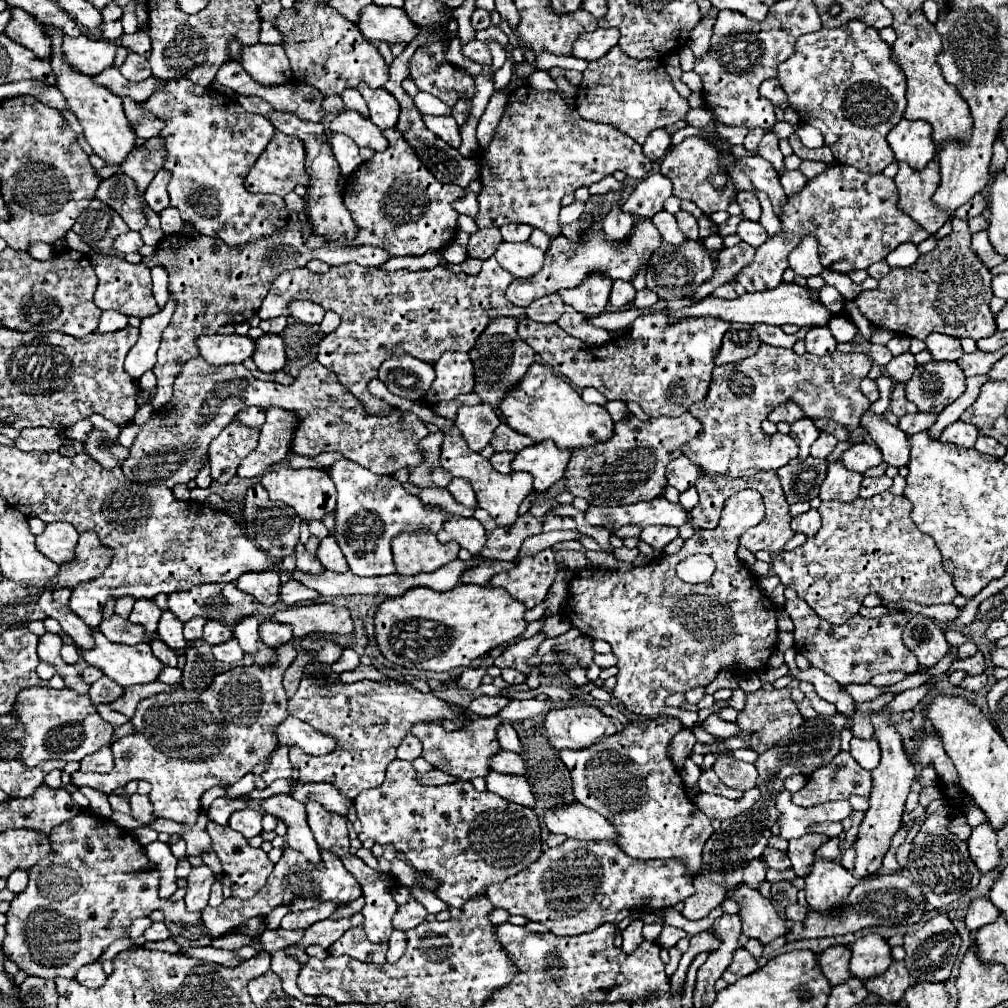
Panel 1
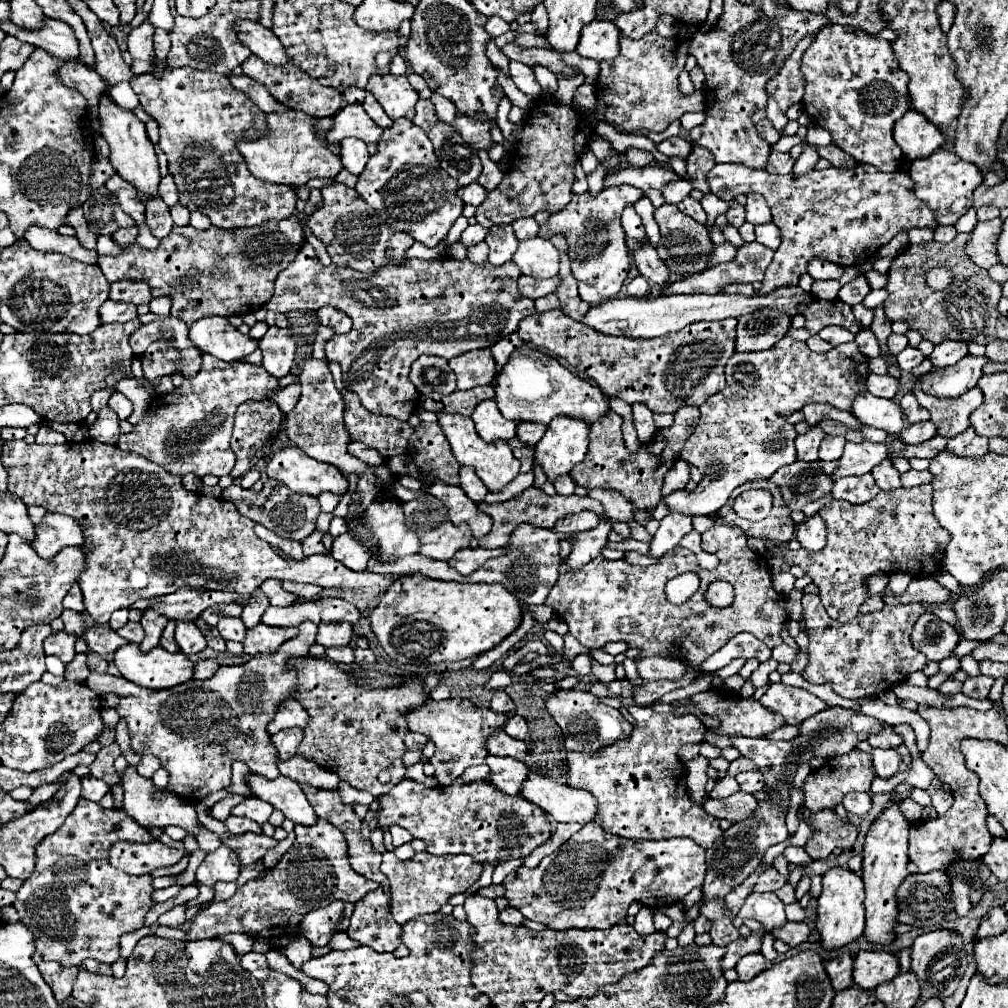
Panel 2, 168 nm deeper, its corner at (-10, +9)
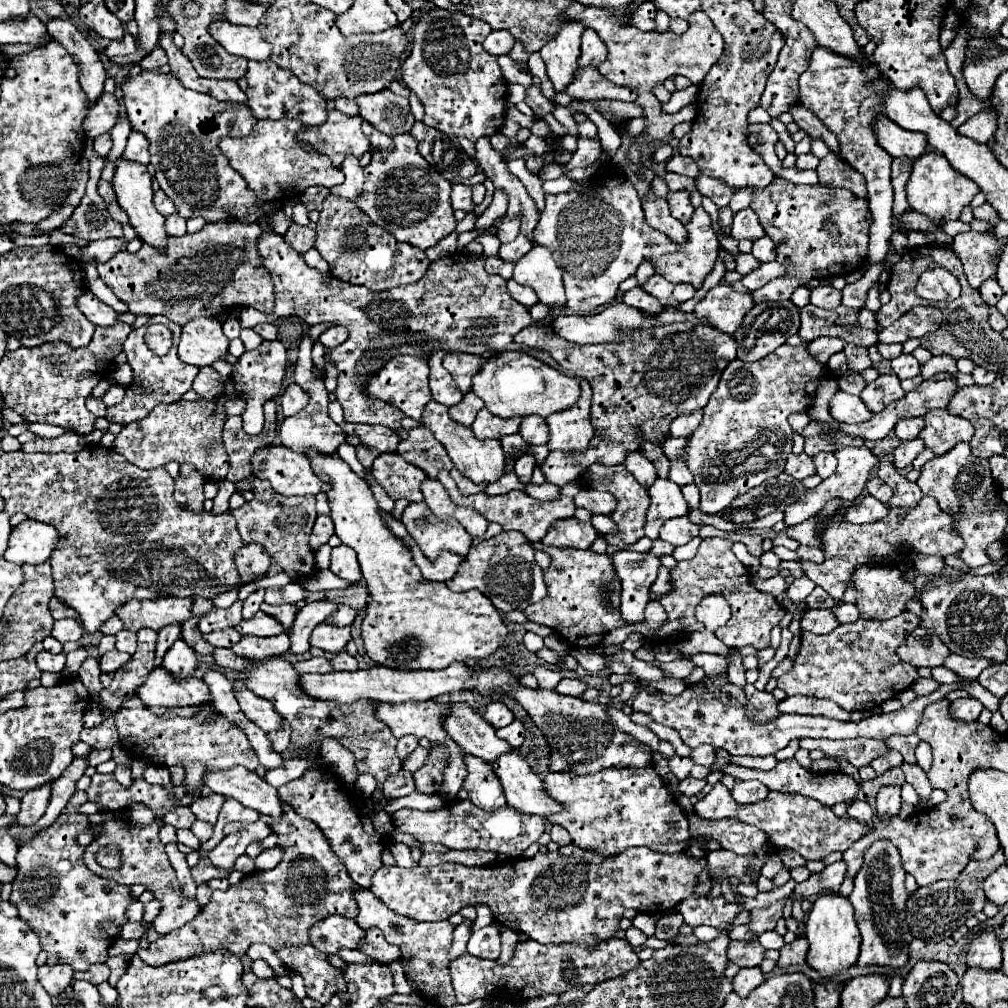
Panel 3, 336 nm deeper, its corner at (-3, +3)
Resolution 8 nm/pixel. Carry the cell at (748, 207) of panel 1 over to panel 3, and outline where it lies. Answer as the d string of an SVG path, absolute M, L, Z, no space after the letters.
M746 207L734 215L734 225L732 225L732 237L734 239L758 239L764 235L764 229L756 217L756 213Z

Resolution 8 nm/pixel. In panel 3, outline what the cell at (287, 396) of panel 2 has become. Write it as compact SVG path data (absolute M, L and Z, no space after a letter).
M292 383L286 387L286 391L282 395L282 413L286 417L296 415L306 403L308 403L308 395L304 393L304 389L300 389L296 383Z

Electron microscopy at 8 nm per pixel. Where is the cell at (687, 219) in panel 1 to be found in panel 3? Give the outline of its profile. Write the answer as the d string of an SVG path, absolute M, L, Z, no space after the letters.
M676 191L676 193L668 193L668 203L670 203L670 213L672 217L676 217L678 221L686 223L692 219L692 213L694 213L694 207L690 205L690 199L688 199L688 191Z

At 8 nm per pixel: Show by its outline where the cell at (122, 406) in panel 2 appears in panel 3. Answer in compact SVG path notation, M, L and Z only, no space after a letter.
M112 383L110 389L106 391L106 395L102 397L102 401L106 407L112 407L112 405L118 405L122 401L122 397L124 397L124 387L118 383Z

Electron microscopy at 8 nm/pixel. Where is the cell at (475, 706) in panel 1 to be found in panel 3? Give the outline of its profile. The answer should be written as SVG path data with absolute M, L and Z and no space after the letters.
M490 701L488 707L486 707L486 713L484 713L484 719L486 719L492 727L500 729L500 727L510 725L510 723L514 721L514 715L512 715L512 711L510 711L502 701Z

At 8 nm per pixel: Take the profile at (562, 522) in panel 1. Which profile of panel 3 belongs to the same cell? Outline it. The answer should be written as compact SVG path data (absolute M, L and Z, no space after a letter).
M576 517L572 519L560 519L556 525L552 525L542 539L544 545L556 545L556 547L574 547L574 549L588 549L596 539L596 529L592 523L582 523Z

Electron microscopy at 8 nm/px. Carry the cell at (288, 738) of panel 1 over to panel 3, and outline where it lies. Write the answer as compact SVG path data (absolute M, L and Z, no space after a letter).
M262 699L260 703L262 703L262 709L242 709L244 715L252 723L256 723L260 729L264 729L266 733L280 729L280 725L284 723L284 719L274 711L274 707L266 699Z

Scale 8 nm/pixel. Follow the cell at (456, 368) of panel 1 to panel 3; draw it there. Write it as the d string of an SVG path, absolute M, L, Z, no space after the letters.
M446 353L444 357L444 367L454 377L462 393L470 391L472 377L482 369L484 363L486 363L486 357L468 355L468 353Z

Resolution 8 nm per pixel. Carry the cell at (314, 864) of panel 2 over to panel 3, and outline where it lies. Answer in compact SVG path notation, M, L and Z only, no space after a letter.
M284 807L280 819L260 817L278 835L278 845L284 849L282 861L272 871L254 871L226 891L214 891L210 903L188 925L158 937L148 949L138 949L138 957L142 957L146 965L164 965L220 947L242 957L250 945L266 943L288 969L302 975L308 997L324 1005L330 995L344 993L346 981L342 973L326 961L324 953L318 953L310 945L308 929L328 915L354 919L358 915L354 895L364 889L356 887L348 877L342 861L336 857L318 825L310 819L300 819L292 807Z

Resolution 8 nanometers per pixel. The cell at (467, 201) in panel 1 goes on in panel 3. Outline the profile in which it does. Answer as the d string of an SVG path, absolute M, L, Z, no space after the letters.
M454 185L452 187L452 207L454 209L462 209L466 213L474 211L474 203L472 203L472 189L468 185Z

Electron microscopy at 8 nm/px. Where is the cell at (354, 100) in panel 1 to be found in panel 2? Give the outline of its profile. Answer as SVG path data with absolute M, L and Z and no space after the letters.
M367 93L367 99L365 99L365 103L363 103L363 107L365 107L365 111L367 111L367 115L379 125L379 127L383 127L383 129L387 129L387 127L391 127L393 125L393 121L387 117L387 113L379 107L379 103L375 101L375 97L371 95L371 93Z

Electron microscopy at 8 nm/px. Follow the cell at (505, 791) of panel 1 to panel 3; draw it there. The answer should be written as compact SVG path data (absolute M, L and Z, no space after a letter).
M466 755L464 759L468 765L464 787L468 791L470 801L484 811L494 811L498 807L504 807L506 805L504 791L502 791L500 779L496 777L492 765L472 755Z

